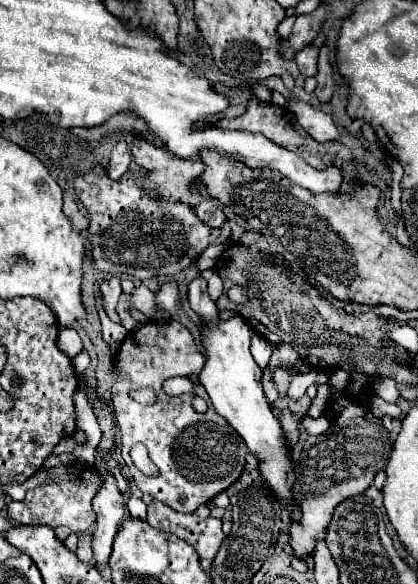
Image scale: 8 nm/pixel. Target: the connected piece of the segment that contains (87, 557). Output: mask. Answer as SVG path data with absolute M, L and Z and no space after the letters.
M81 534L81 536L79 536L77 556L79 556L79 560L83 560L83 562L91 562L91 560L93 560L93 556L91 556L91 534Z

